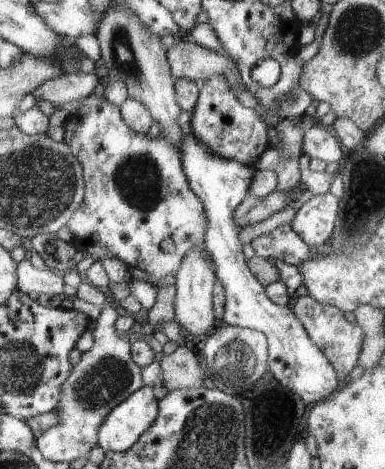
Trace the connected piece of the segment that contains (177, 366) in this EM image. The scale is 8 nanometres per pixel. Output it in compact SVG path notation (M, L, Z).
M184 345L164 355L161 361L161 382L169 391L204 386L205 373L196 355Z

